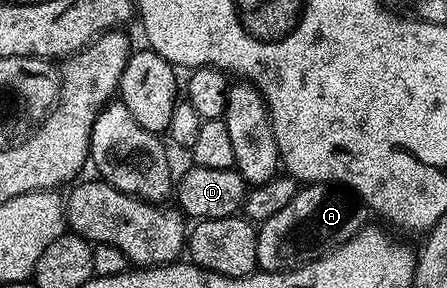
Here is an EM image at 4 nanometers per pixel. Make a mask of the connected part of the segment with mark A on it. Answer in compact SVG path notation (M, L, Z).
M312 182L301 187L292 201L287 202L270 218L263 220L256 233L256 263L266 272L286 272L300 268L333 252L365 227L369 209L355 192L328 182Z

